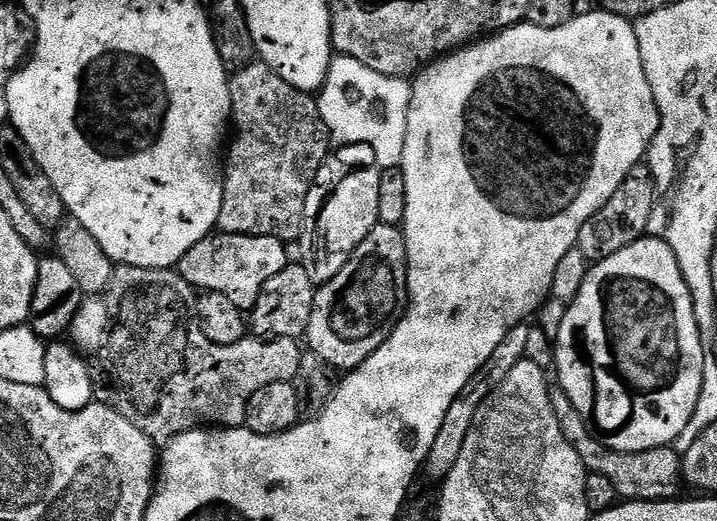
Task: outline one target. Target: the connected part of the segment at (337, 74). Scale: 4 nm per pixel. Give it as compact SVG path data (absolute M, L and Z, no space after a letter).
M337 55L333 59L324 87L318 93L318 103L322 122L326 122L328 135L340 144L369 144L376 151L379 167L400 168L404 163L406 150L406 122L410 110L412 85L407 79L398 76L378 74L378 70L370 70L370 66L362 66L349 56Z

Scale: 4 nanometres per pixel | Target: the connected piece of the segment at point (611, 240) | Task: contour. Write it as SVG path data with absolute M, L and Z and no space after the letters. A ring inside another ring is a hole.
M644 162L636 164L634 170L626 174L622 186L614 190L610 202L606 202L606 206L595 212L586 226L582 226L576 239L576 247L580 248L588 261L595 262L610 258L610 254L618 254L618 250L626 250L626 246L630 246L635 240L645 239L650 226L650 214L657 199L658 185L651 167Z

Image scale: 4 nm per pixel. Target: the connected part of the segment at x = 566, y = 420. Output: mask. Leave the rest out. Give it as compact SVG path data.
M558 386L549 387L548 397L554 406L554 414L558 418L558 426L562 426L562 434L578 450L584 467L589 472L606 474L610 482L614 482L617 497L625 501L630 500L671 500L679 497L680 484L682 485L682 456L675 447L655 448L654 450L642 450L641 452L616 452L613 448L607 448L602 441L596 439L592 429L578 414L574 402Z

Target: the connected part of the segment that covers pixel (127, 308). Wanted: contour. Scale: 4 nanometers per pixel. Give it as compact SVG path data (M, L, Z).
M117 264L112 270L112 287L107 291L106 299L110 305L106 353L112 363L110 376L118 400L121 400L119 411L157 445L167 445L175 436L205 426L245 427L250 398L254 398L262 386L270 386L274 382L292 382L301 375L306 352L300 340L274 340L252 334L234 346L210 342L198 319L197 289L187 284L179 271Z

